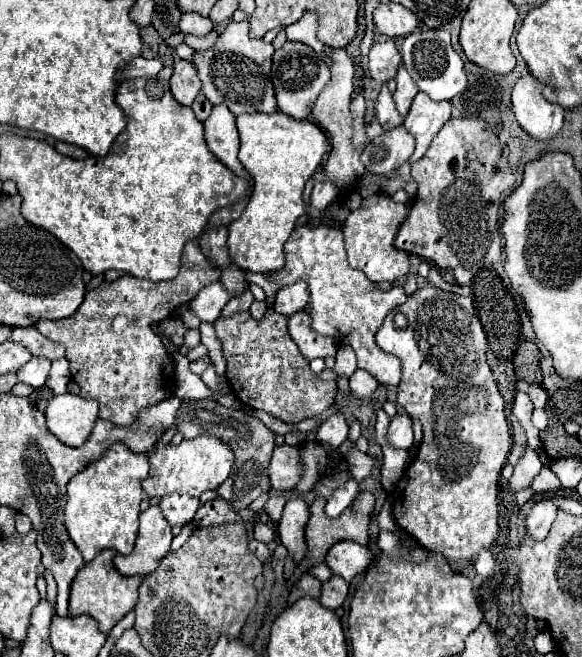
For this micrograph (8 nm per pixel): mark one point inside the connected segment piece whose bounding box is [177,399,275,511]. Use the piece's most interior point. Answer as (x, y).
(252, 443)

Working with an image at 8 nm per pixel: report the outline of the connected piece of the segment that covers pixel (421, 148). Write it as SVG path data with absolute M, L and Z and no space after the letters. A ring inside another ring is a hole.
M417 93L413 99L413 105L405 119L405 129L415 137L417 147L411 155L411 161L417 161L421 155L425 155L431 139L439 133L441 125L445 125L451 117L451 103L449 101L431 101L425 97L425 93Z

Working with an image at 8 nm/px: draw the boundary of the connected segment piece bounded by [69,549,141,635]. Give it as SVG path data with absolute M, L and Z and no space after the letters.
M113 549L101 551L91 563L87 563L77 577L73 579L73 589L69 597L69 617L79 617L81 613L89 613L101 627L101 633L109 633L115 623L129 613L137 603L137 587L141 583L141 577L123 577L113 567L113 557L117 553Z

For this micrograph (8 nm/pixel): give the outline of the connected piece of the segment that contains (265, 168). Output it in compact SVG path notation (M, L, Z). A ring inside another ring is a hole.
M281 111L273 115L243 113L237 117L237 129L241 137L239 161L253 177L253 195L241 217L229 225L227 249L231 261L243 271L277 271L285 265L283 245L295 229L297 219L305 213L301 199L305 183L321 165L329 143L315 123L309 123L307 119L297 121Z

